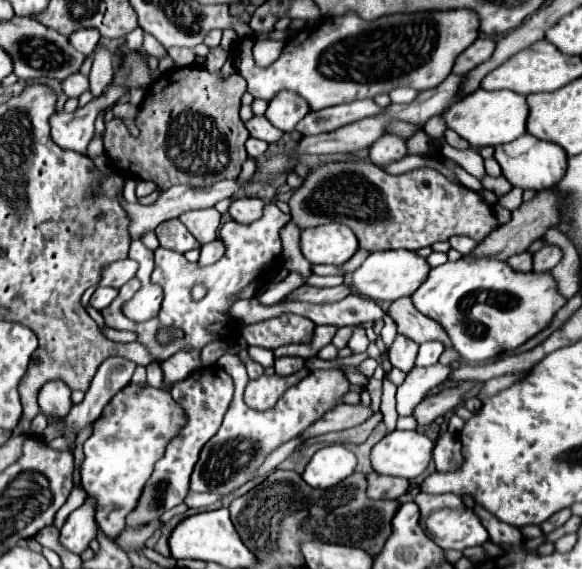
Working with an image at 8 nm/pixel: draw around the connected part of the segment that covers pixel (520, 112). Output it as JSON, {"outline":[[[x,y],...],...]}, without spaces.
{"outline":[[[477,89],[475,93],[457,101],[457,105],[453,105],[453,109],[449,109],[449,113],[445,115],[445,121],[447,121],[449,129],[453,129],[457,135],[461,135],[471,145],[495,147],[495,145],[509,143],[509,141],[517,139],[519,135],[523,135],[527,115],[529,115],[529,107],[527,107],[523,95],[517,95],[507,89],[501,89],[501,91]]]}

